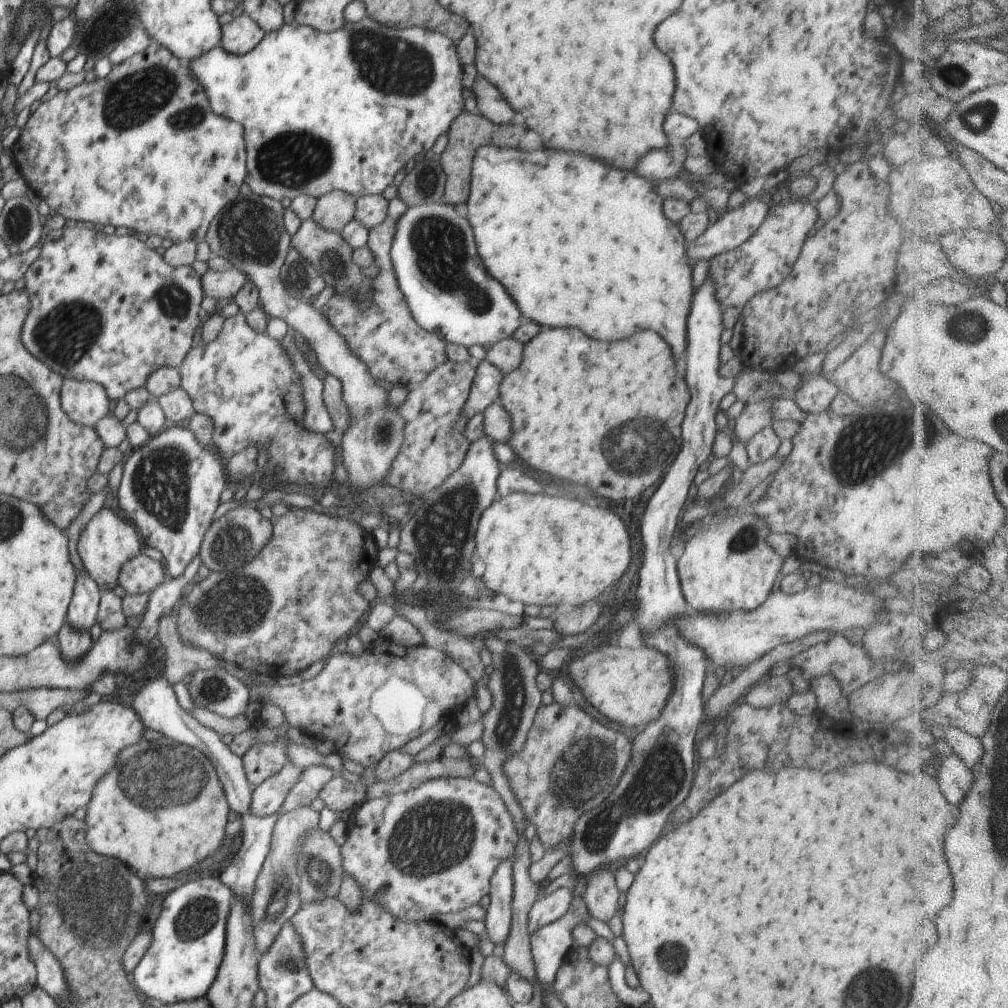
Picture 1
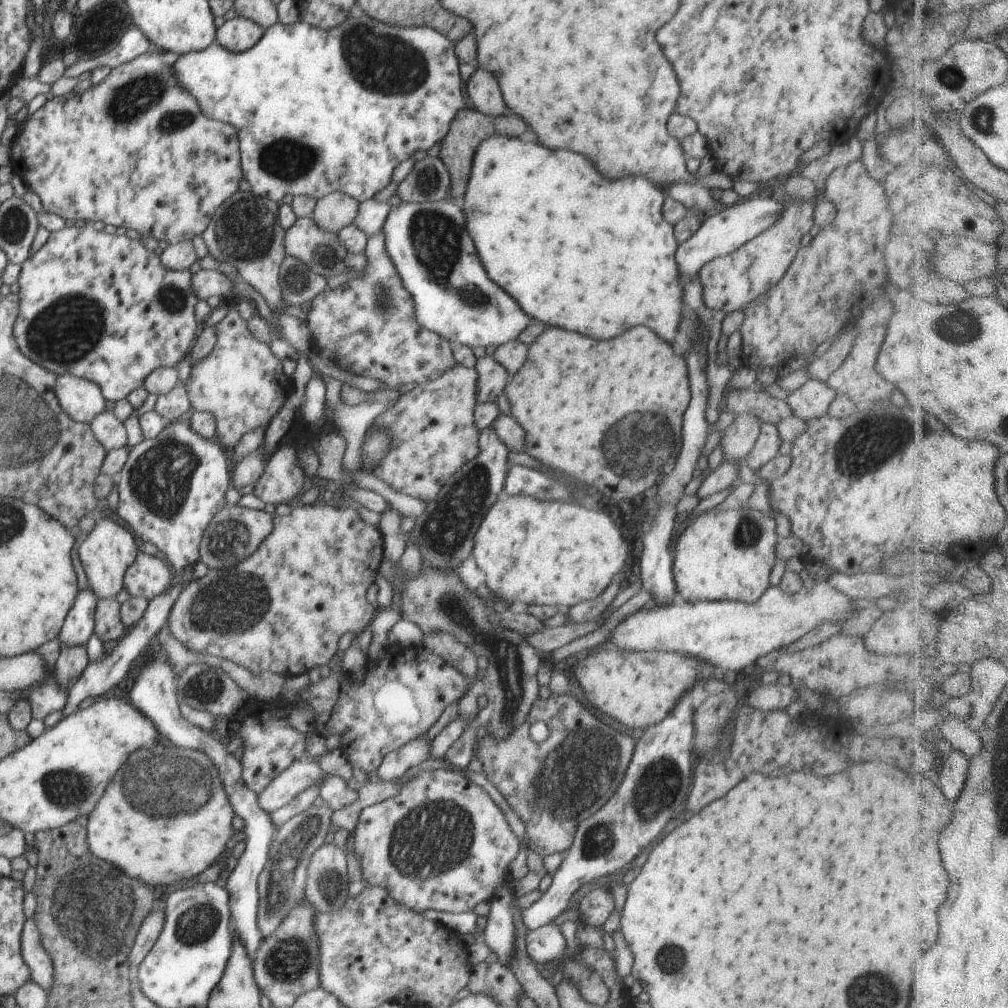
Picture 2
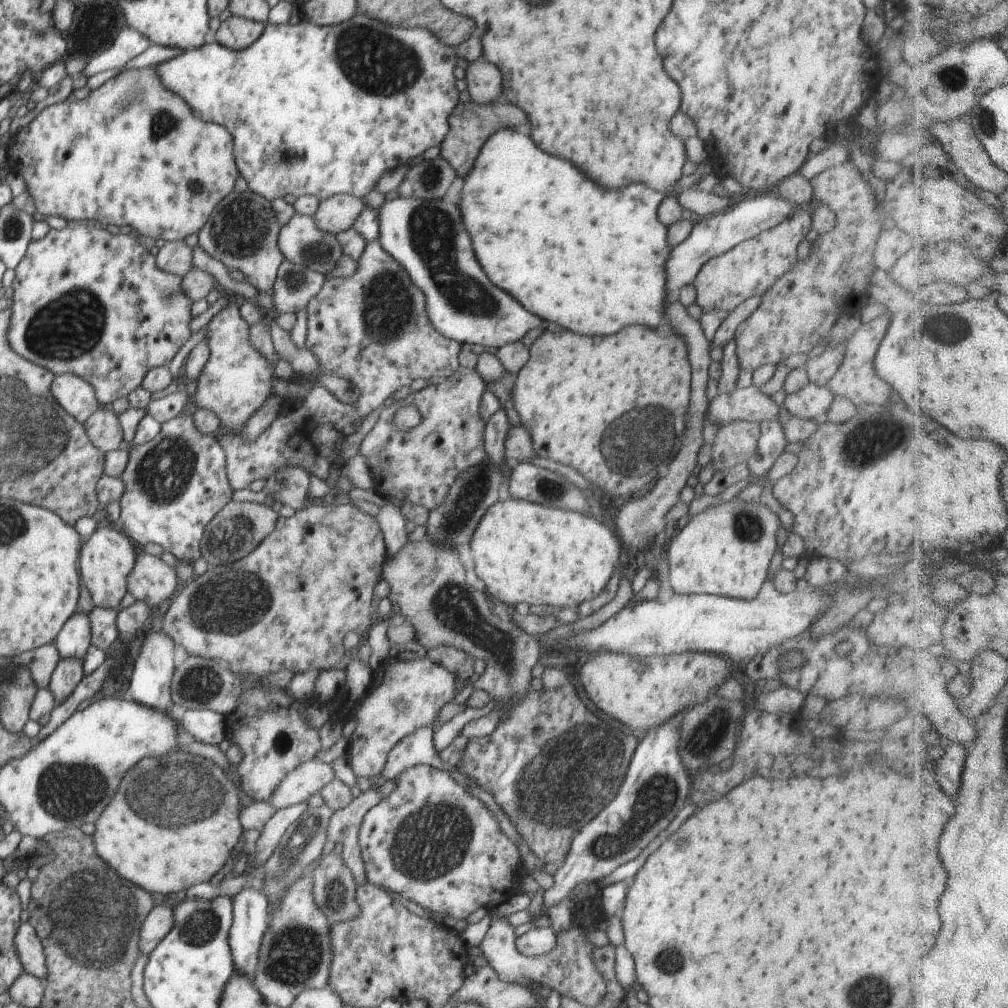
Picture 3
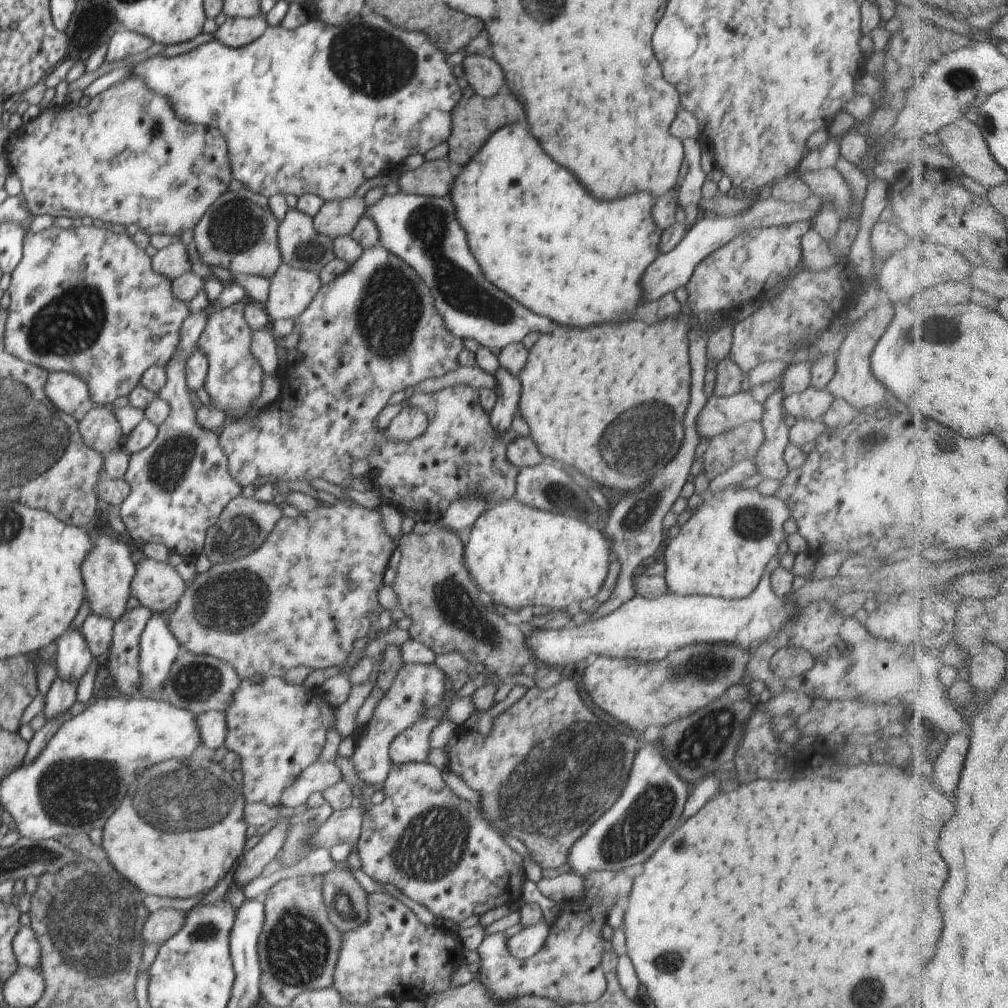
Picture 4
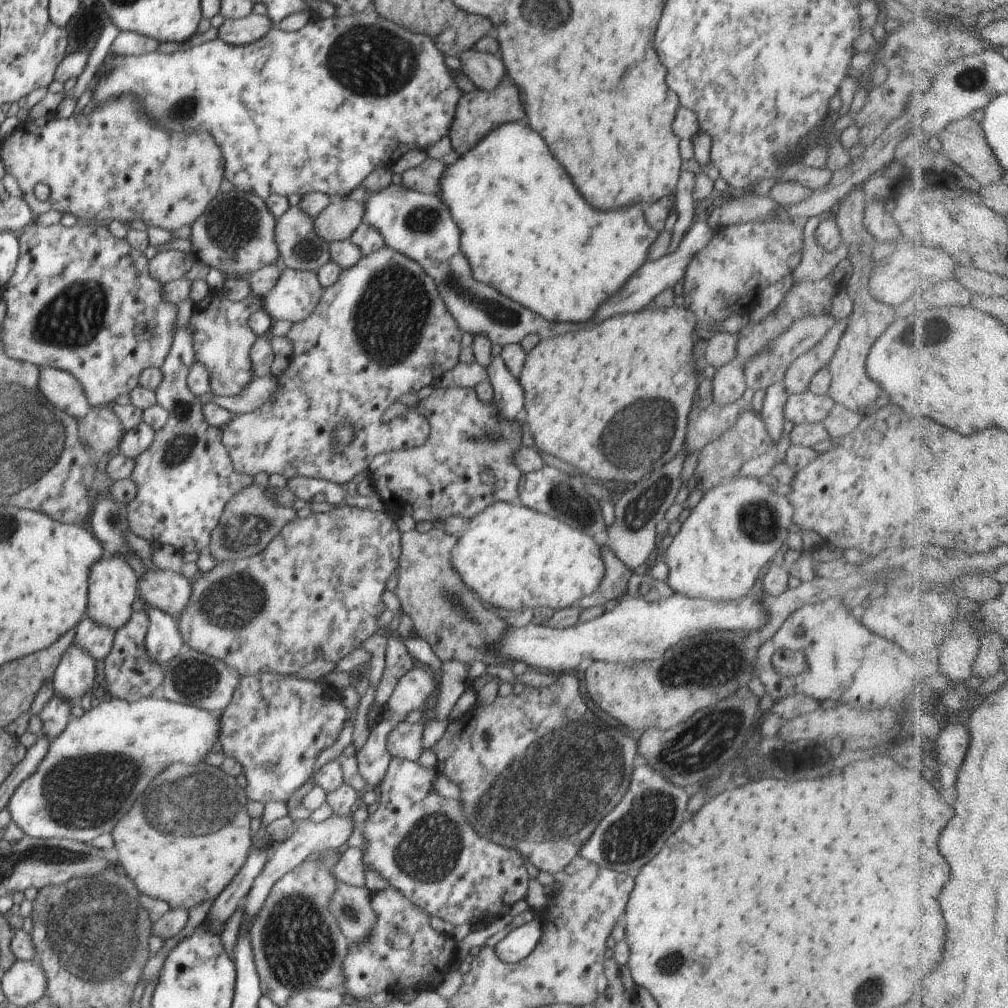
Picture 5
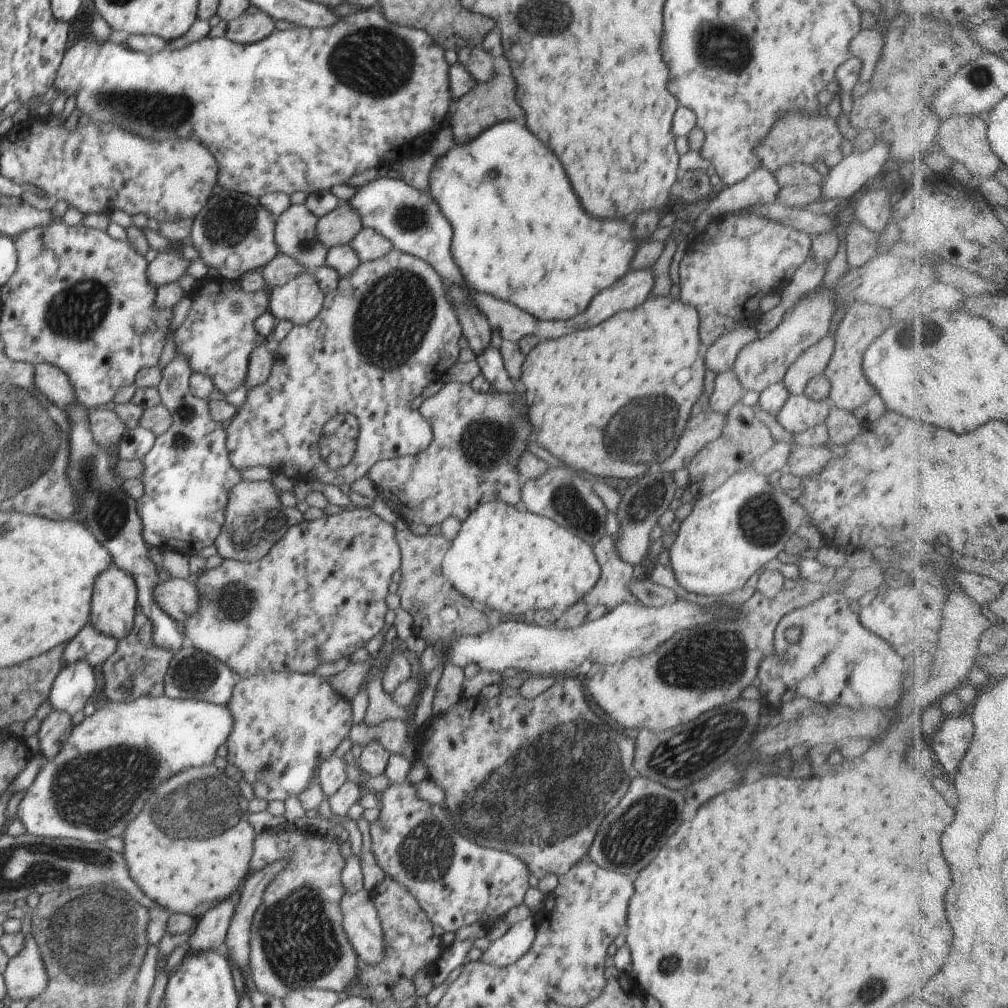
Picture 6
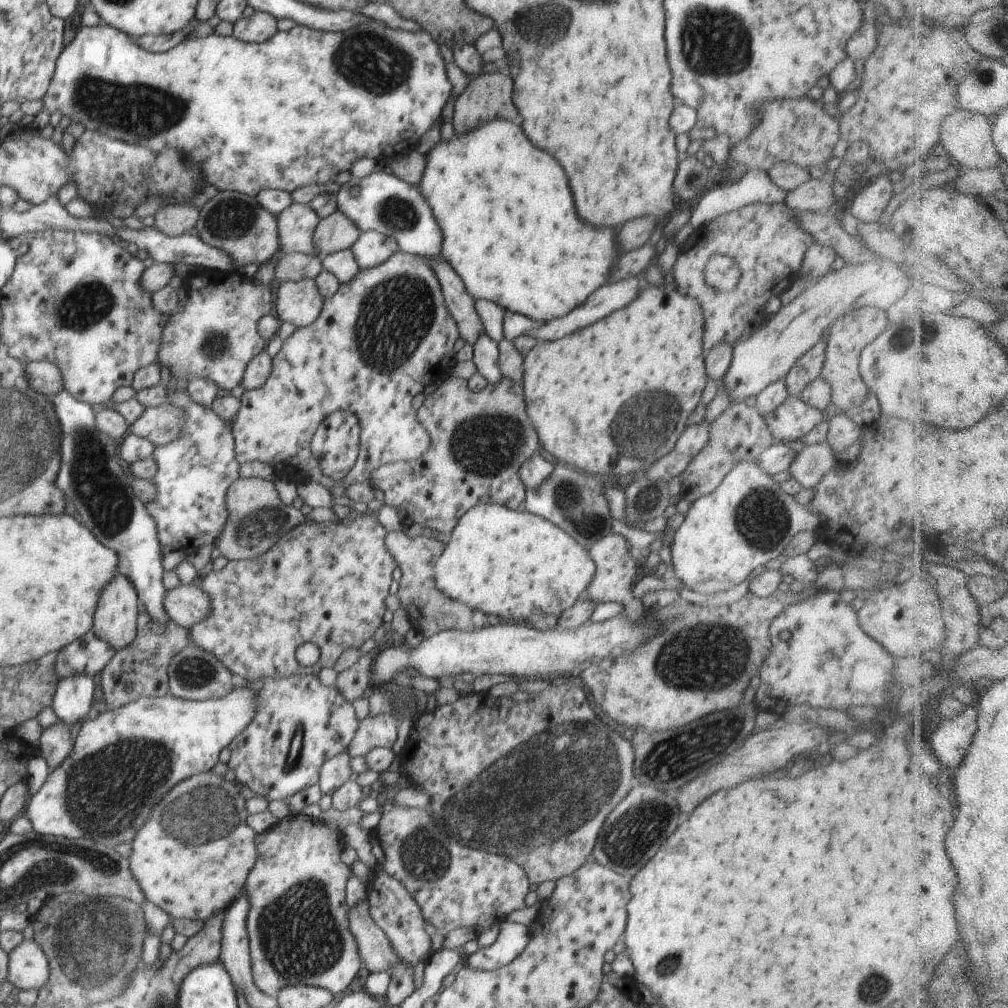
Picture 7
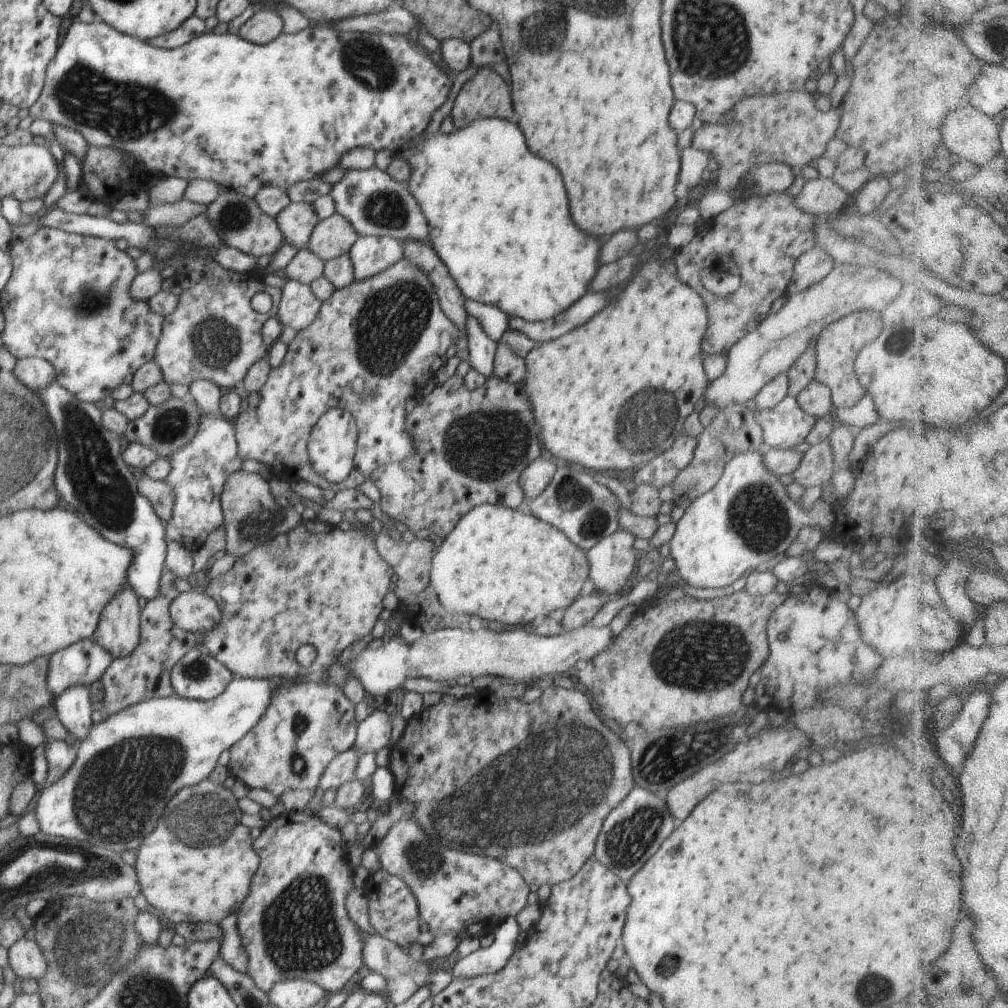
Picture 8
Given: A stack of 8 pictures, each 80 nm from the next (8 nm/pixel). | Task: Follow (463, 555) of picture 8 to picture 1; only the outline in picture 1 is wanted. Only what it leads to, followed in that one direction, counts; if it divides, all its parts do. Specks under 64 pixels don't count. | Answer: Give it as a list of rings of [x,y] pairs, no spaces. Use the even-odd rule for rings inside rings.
[[[518,491],[517,493],[510,493],[506,496],[500,496],[494,500],[494,502],[486,508],[481,514],[478,526],[476,527],[475,534],[475,559],[480,559],[486,566],[486,572],[482,579],[484,584],[493,590],[496,595],[504,594],[511,601],[523,602],[526,604],[538,604],[538,606],[550,606],[558,604],[570,604],[575,607],[583,605],[585,602],[592,599],[600,598],[605,595],[611,589],[615,589],[618,582],[626,568],[630,566],[630,538],[628,538],[628,530],[626,526],[622,524],[622,518],[620,514],[614,513],[610,509],[602,508],[600,506],[586,506],[578,500],[572,500],[572,498],[562,498],[562,496],[550,496],[550,493],[540,493],[537,495],[524,493]]]

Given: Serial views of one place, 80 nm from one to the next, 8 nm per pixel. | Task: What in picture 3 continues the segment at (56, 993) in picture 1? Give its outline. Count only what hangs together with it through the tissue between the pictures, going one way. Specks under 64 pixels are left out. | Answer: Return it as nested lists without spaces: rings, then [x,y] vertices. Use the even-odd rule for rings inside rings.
[[[30,922],[19,926],[15,934],[14,946],[24,972],[45,981],[47,978],[45,950],[35,927]]]

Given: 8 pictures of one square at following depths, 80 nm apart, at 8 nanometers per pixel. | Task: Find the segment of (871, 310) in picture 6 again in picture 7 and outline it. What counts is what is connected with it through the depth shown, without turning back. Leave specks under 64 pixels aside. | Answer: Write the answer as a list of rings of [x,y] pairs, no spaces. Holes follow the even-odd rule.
[[[866,306],[853,310],[837,318],[828,329],[825,344],[825,361],[819,377],[831,386],[831,407],[846,411],[860,406],[870,393],[859,371],[862,349],[886,330],[886,314],[880,310],[870,310]]]

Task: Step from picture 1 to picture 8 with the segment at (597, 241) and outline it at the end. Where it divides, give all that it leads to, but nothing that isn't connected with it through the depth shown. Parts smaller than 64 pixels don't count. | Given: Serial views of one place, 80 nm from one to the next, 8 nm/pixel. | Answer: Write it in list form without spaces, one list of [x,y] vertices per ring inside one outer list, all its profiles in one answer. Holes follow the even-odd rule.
[[[498,117],[477,118],[462,128],[455,128],[450,134],[442,134],[441,131],[434,134],[422,133],[406,144],[397,155],[409,162],[411,169],[406,186],[427,218],[429,232],[427,242],[433,248],[435,255],[443,262],[447,273],[455,280],[465,298],[495,306],[509,317],[518,317],[528,322],[540,322],[553,319],[586,294],[587,286],[596,274],[596,266],[599,267],[599,264],[596,264],[596,258],[600,252],[600,244],[572,224],[570,204],[568,204],[568,196],[566,196],[560,172],[546,160],[528,152],[528,146],[524,144],[524,134],[520,132],[518,126],[508,122],[508,119]]]

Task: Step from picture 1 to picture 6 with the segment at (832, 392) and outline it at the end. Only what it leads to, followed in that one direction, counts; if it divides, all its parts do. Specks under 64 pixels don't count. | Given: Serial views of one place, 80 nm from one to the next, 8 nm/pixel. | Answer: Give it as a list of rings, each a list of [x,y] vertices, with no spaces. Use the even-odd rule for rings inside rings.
[[[804,394],[789,395],[775,419],[784,430],[795,435],[824,423],[832,407],[829,400],[815,401]]]

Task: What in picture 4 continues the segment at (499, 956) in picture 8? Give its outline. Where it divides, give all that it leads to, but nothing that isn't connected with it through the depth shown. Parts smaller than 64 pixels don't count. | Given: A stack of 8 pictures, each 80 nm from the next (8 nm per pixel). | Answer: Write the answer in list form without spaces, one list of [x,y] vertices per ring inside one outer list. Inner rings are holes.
[[[544,920],[528,925],[506,941],[508,952],[518,960],[530,958],[544,946],[548,933],[549,926]]]

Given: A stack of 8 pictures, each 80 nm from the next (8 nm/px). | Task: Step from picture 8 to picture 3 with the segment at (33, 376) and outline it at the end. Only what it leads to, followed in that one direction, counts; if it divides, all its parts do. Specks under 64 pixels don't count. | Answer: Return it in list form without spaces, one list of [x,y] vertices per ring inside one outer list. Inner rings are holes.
[[[75,374],[55,375],[50,390],[55,401],[79,423],[86,421],[96,409],[100,408],[95,397],[95,388]]]

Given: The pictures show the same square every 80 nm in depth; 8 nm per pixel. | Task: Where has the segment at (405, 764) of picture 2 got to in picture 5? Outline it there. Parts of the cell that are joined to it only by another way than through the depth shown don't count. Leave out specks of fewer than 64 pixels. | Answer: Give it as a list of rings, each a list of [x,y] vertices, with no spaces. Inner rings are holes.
[[[402,721],[387,736],[387,751],[392,757],[417,761],[423,748],[422,722]]]

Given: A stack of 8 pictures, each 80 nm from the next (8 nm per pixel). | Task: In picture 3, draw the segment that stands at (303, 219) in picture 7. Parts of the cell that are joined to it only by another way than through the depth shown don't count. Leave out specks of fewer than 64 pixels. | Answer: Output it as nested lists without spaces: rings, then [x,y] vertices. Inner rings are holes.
[[[295,212],[290,217],[290,220],[283,227],[281,227],[277,239],[278,239],[278,246],[279,246],[280,252],[283,254],[283,257],[286,260],[289,260],[290,262],[293,262],[296,264],[302,264],[308,267],[308,269],[312,271],[329,276],[330,279],[334,278],[331,276],[331,271],[336,266],[336,263],[338,262],[338,260],[345,259],[342,249],[338,244],[337,235],[333,235],[332,233],[322,232],[316,226],[315,220],[311,216],[306,216]]]

